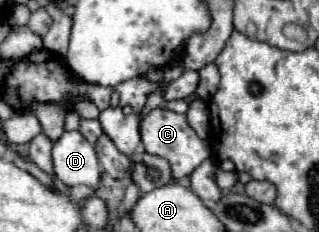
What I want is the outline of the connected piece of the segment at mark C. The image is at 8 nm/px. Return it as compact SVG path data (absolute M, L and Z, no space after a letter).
M154 108L142 118L140 136L142 136L144 150L148 154L162 156L162 158L166 158L170 162L174 178L190 176L210 156L208 144L202 138L198 138L198 134L188 124L186 116L184 114L176 114L172 110L166 110L166 108Z

